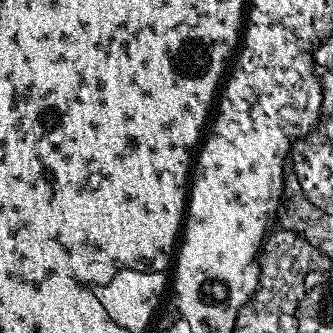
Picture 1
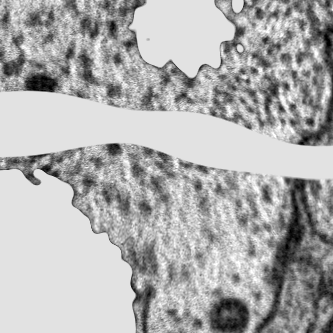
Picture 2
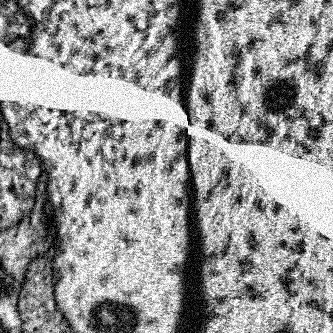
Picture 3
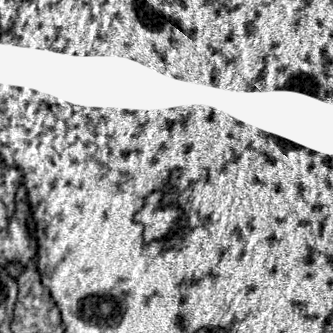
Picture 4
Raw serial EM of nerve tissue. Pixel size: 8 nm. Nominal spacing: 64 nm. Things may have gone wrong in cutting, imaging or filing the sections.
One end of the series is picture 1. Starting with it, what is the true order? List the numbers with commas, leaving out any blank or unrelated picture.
1, 2, 3, 4

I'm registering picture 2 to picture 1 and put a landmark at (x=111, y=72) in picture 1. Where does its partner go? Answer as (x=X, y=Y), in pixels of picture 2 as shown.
(x=97, y=52)

